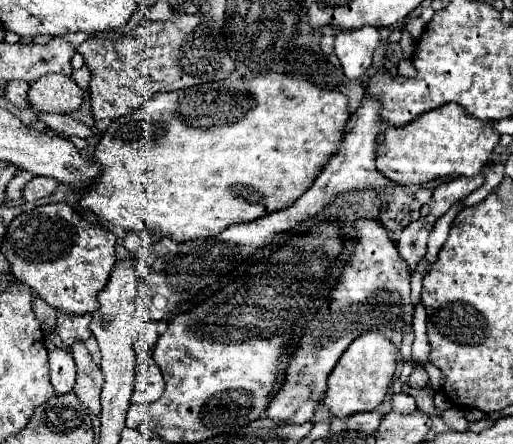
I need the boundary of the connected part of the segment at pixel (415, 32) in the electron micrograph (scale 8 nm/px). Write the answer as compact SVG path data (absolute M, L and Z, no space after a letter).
M416 17L410 19L405 27L414 39L419 39L425 30L426 24L421 17Z

